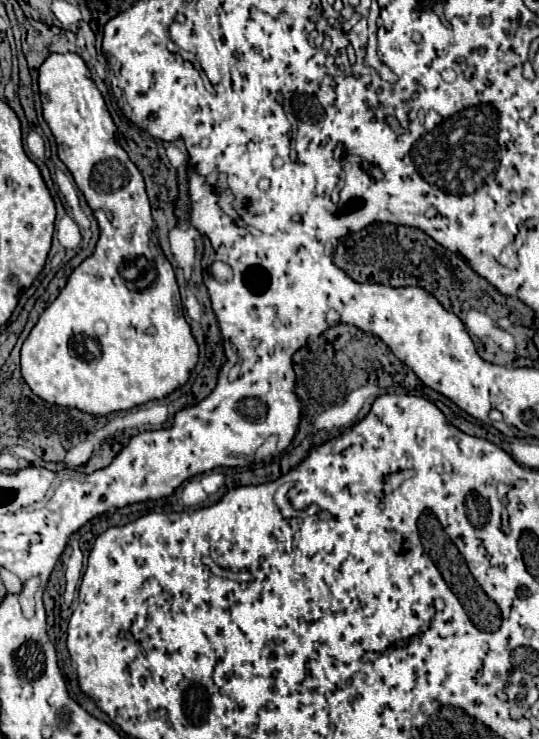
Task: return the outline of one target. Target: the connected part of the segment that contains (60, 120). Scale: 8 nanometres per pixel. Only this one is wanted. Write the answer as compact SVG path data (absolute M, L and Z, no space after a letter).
M52 53L40 67L40 77L38 77L38 87L40 87L40 99L42 99L42 113L44 113L44 119L48 123L48 127L52 129L54 137L58 139L58 157L62 159L62 163L70 169L78 189L84 193L88 205L92 207L96 219L98 219L98 225L100 225L100 241L96 245L96 251L94 255L90 255L82 265L78 265L66 287L60 291L60 295L44 309L44 313L40 315L36 327L32 329L32 333L28 335L28 339L24 341L22 345L22 377L24 381L28 383L28 387L44 401L48 403L54 403L54 405L62 405L62 407L76 407L84 413L90 413L90 415L108 415L108 413L114 413L114 411L128 411L136 405L142 405L142 403L148 403L148 401L154 401L154 399L164 399L166 395L170 395L172 391L176 391L178 387L182 387L196 363L198 363L198 355L200 355L200 347L192 335L192 329L182 313L182 301L180 301L180 291L178 291L178 283L176 283L176 275L174 275L174 269L170 265L170 261L164 257L164 253L152 253L150 245L156 243L156 225L154 225L154 219L152 219L152 213L150 213L150 201L148 201L148 195L146 195L146 185L144 185L144 177L142 173L138 171L138 167L128 159L126 151L116 143L116 125L110 117L110 111L104 103L104 97L96 85L96 81L90 77L90 69L86 65L86 61L78 55L78 53L64 53L64 55L58 55L58 53Z

